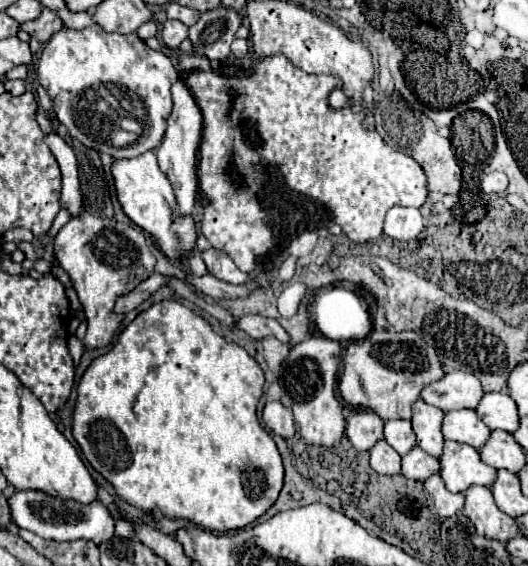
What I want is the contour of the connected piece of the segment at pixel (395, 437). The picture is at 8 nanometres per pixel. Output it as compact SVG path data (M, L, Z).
M388 420L384 426L384 438L400 456L408 454L416 446L410 420Z

